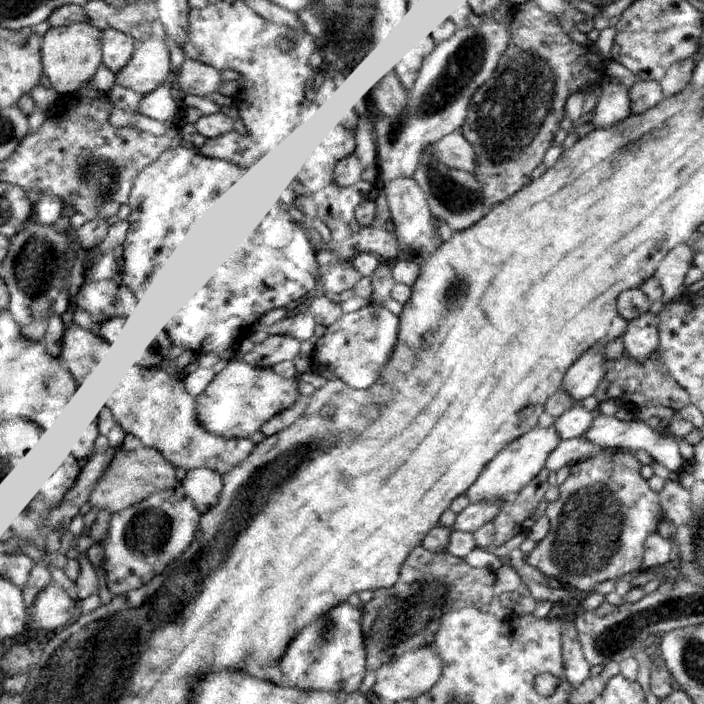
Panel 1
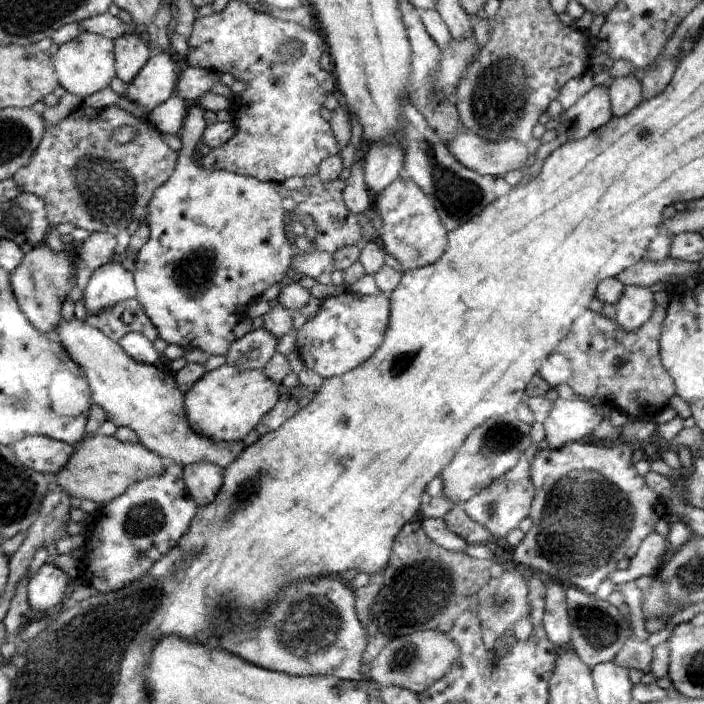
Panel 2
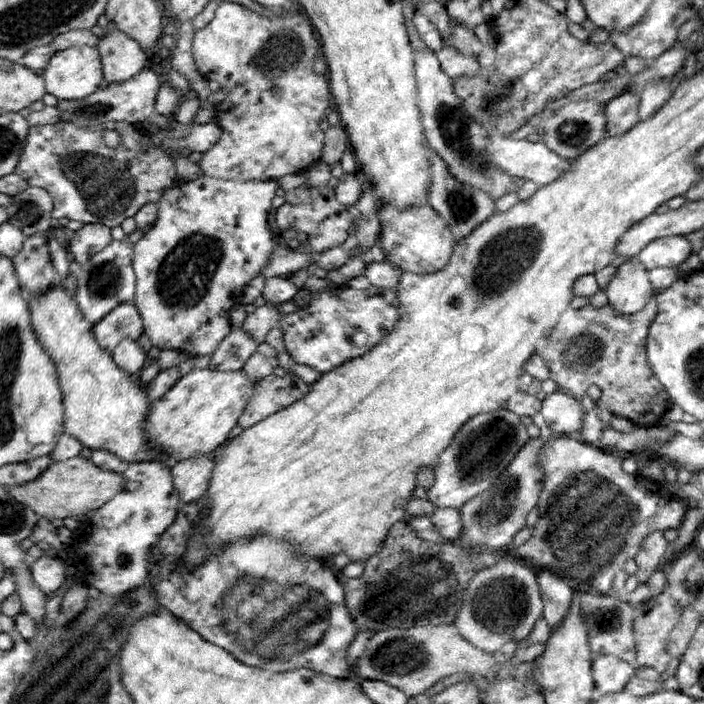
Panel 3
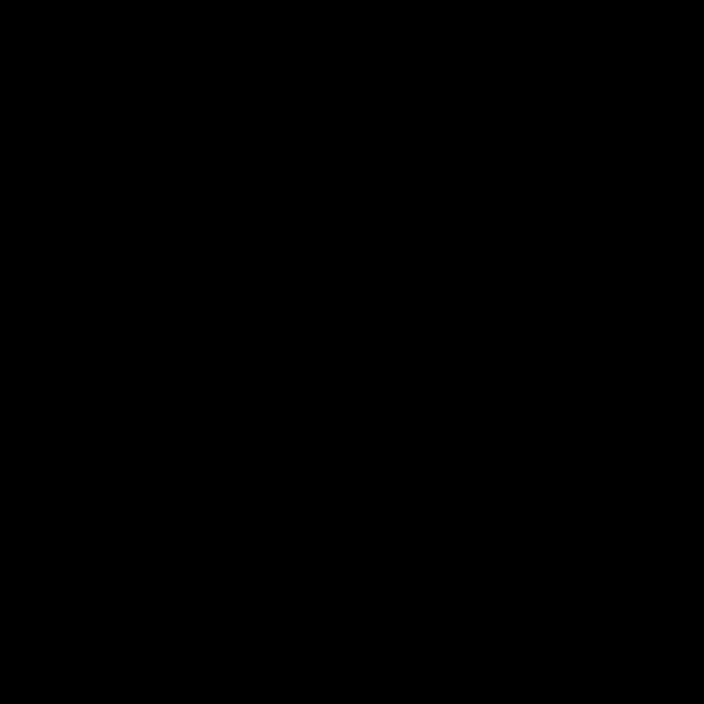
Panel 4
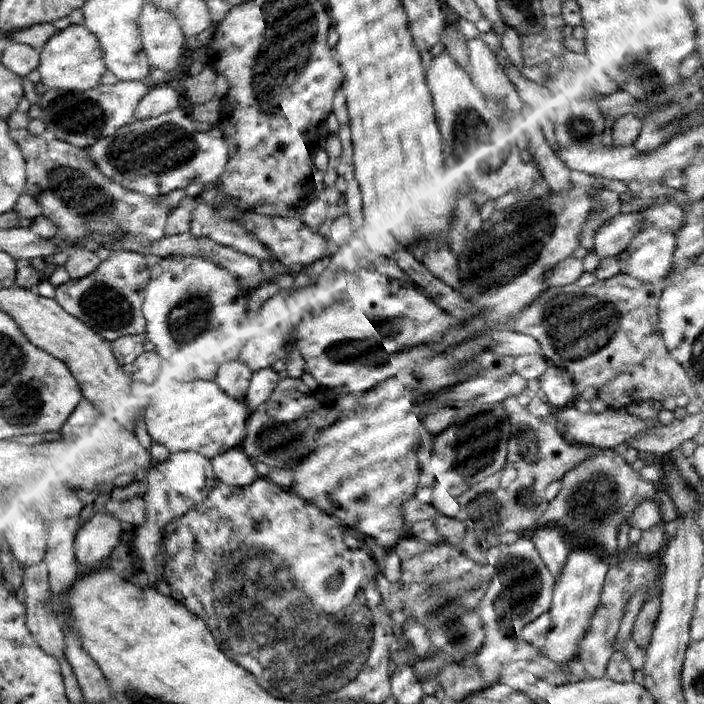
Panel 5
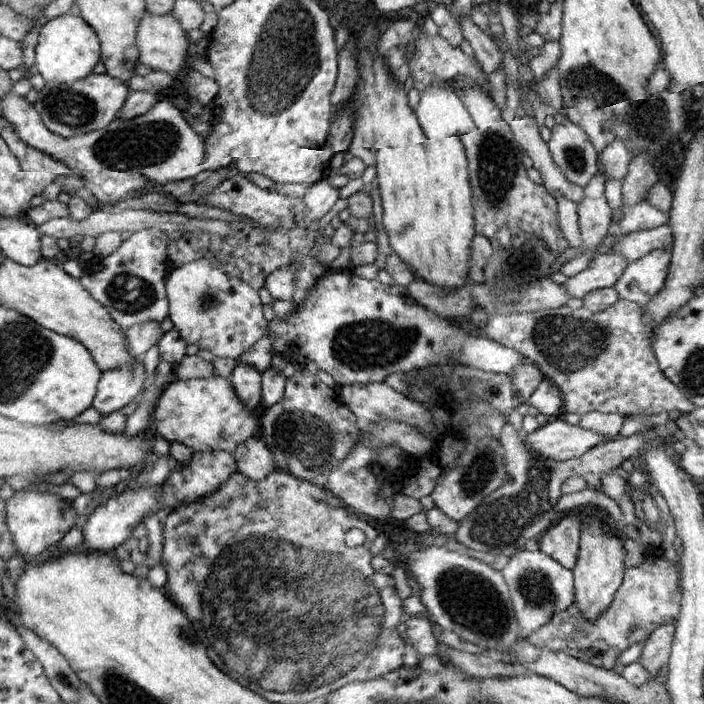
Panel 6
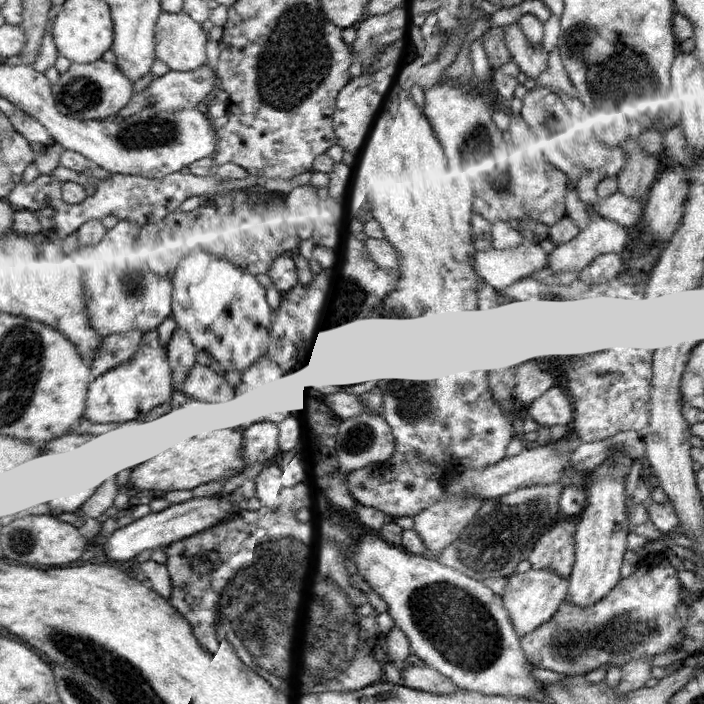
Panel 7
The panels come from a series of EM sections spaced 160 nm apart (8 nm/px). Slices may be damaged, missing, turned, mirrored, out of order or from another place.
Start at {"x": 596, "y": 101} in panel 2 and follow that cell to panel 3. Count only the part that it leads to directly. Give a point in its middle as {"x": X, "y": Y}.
{"x": 572, "y": 130}

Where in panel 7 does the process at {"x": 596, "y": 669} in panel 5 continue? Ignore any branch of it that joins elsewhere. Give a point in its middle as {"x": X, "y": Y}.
{"x": 644, "y": 615}

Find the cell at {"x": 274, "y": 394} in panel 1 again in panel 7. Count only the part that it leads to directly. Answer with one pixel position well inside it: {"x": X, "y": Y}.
{"x": 201, "y": 456}

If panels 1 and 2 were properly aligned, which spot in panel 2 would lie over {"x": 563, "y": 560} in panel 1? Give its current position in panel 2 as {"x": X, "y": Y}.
{"x": 554, "y": 551}

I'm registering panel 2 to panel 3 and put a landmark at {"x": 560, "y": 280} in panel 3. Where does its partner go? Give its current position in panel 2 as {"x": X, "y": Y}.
{"x": 569, "y": 279}

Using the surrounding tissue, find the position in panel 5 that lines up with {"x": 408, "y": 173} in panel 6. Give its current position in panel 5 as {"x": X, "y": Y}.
{"x": 386, "y": 171}

